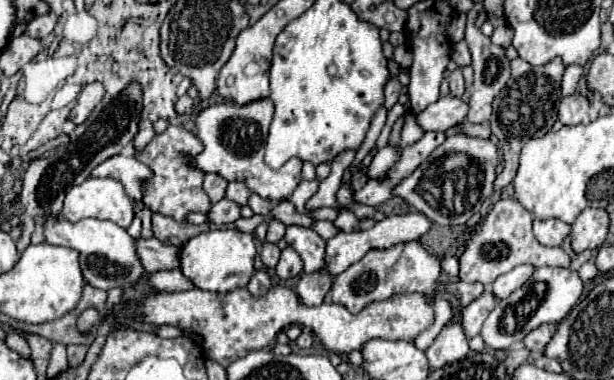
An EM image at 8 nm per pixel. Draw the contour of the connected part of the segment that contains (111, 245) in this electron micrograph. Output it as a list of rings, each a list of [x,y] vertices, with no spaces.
[[[56,215],[56,217],[46,219],[44,235],[46,235],[46,243],[50,245],[62,245],[62,247],[80,251],[82,271],[86,273],[84,279],[92,287],[106,289],[106,291],[112,287],[126,287],[130,283],[136,283],[146,273],[134,251],[134,239],[126,233],[126,229],[118,227],[112,221],[80,219],[76,223],[70,223],[62,215]]]

